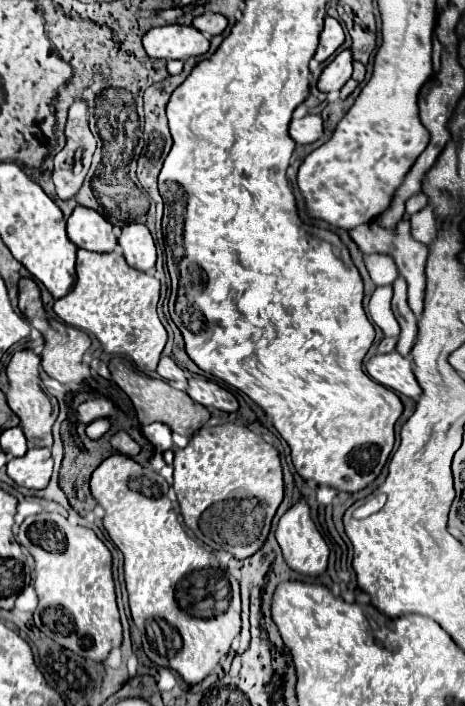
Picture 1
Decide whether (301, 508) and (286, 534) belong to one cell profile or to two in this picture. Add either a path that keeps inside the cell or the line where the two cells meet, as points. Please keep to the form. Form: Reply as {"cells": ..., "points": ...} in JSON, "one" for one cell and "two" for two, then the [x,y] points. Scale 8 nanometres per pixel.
{"cells":"one","points":[[283,532]]}

